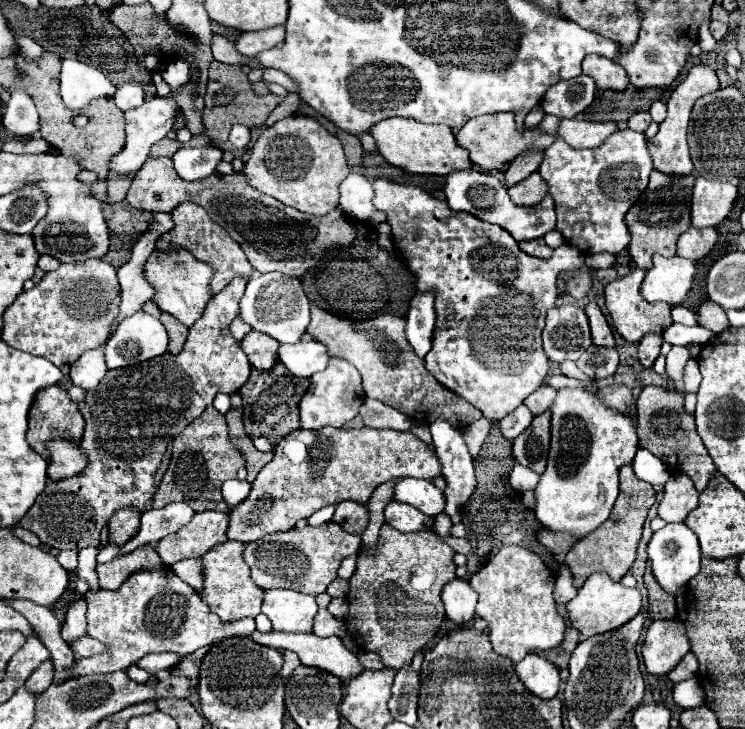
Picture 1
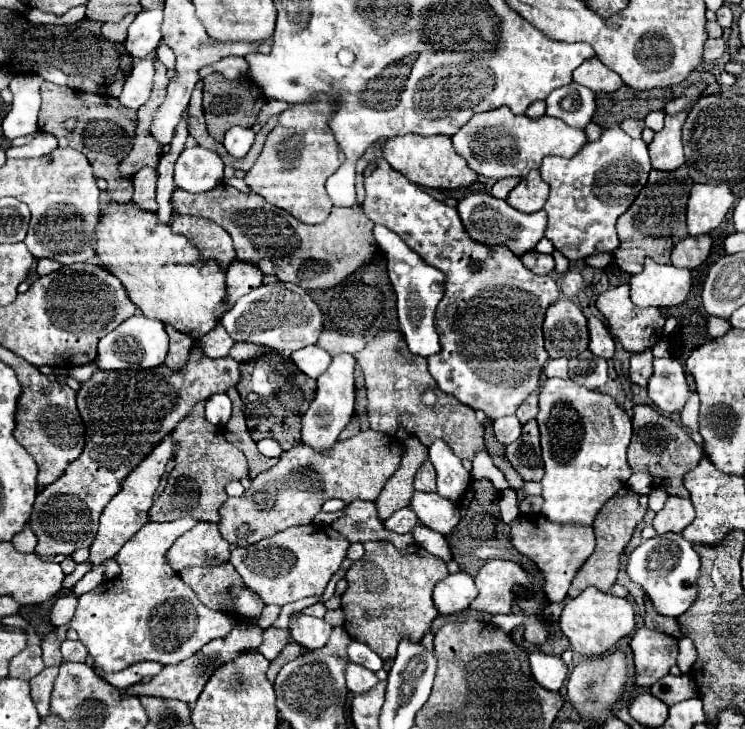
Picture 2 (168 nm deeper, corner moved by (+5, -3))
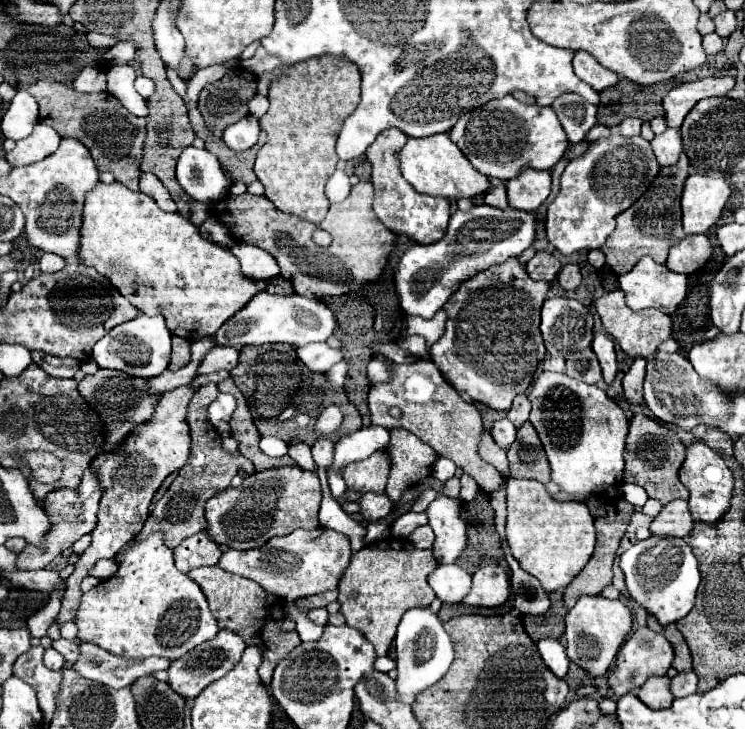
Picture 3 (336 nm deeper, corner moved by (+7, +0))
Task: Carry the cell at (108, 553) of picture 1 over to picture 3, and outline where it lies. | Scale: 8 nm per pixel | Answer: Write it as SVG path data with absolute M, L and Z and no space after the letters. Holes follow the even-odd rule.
M59 585L59 589L55 589L55 591L51 593L49 603L47 603L41 611L37 611L37 613L27 621L29 631L31 631L31 635L33 635L33 637L41 639L41 637L47 633L47 629L51 627L53 617L59 613L59 605L61 605L63 591L65 591L65 585Z

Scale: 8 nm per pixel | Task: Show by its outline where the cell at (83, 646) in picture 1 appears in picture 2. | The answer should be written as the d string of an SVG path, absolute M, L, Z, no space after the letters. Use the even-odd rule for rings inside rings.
M63 640L61 654L63 654L63 660L67 662L85 662L87 650L79 640Z

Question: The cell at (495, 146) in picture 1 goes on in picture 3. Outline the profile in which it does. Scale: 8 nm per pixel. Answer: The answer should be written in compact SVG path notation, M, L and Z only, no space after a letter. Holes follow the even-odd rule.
M511 95L461 115L449 135L479 173L501 181L517 177L527 167L551 169L569 149L569 139L551 107L525 105Z

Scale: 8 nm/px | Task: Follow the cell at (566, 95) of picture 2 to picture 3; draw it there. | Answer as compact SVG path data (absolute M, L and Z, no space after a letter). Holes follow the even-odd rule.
M561 93L553 101L551 109L557 113L557 117L567 133L567 139L571 143L583 141L587 131L597 123L597 119L595 119L597 107L589 101L585 101L577 93Z

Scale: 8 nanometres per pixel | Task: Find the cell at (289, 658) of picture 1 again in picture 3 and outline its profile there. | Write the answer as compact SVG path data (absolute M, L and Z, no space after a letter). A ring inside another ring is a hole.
M197 567L197 569L191 569L187 575L203 589L203 595L207 597L209 609L213 611L215 619L219 621L219 627L239 633L247 646L259 647L263 653L259 677L265 685L269 685L275 667L291 653L293 647L301 645L301 639L295 631L291 631L291 633L281 631L283 601L279 597L265 593L255 581L233 575L229 571L223 571L221 567Z

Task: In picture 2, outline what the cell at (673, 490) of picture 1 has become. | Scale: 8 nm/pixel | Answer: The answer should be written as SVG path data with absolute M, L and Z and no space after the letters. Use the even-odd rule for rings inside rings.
M669 496L663 510L657 512L653 518L653 528L657 534L667 534L667 532L677 532L681 534L687 524L695 518L695 508L689 498L679 498L679 496Z

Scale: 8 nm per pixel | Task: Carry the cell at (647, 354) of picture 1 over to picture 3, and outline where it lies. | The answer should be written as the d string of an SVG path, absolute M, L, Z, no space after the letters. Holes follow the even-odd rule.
M637 357L629 371L623 377L623 389L625 397L631 403L643 403L643 379L645 379L645 359Z

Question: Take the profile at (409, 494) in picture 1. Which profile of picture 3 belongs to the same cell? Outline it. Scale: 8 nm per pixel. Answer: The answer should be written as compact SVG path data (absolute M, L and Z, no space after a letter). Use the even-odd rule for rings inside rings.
M437 495L427 507L429 525L435 531L433 555L441 565L455 563L467 545L465 521L461 519L459 509L461 501L447 495Z

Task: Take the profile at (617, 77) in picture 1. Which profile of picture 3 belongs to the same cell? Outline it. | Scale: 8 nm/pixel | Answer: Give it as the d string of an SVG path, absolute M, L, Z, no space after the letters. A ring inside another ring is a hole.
M577 51L575 53L573 71L581 81L591 85L595 91L603 91L607 87L613 87L619 81L617 73L613 73L607 67L599 65L595 61L595 57L591 57L587 51Z

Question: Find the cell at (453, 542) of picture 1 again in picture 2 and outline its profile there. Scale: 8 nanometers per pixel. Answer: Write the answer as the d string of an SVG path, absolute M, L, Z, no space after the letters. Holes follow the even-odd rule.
M401 508L401 510L393 512L391 518L385 520L385 528L393 530L397 534L411 532L415 528L415 524L417 524L417 516L415 516L415 512L411 508Z

